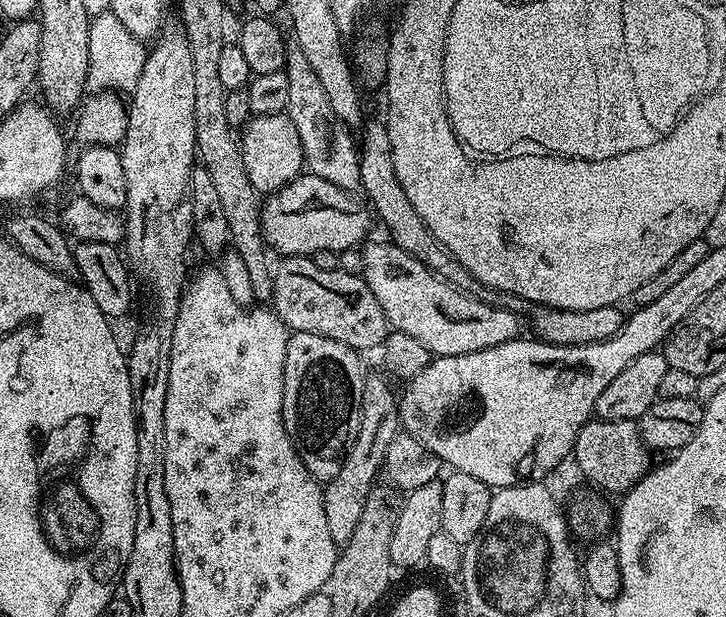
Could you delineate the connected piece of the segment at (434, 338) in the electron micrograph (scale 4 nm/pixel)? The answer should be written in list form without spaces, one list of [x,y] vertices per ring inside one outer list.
[[[387,239],[365,243],[362,251],[360,264],[364,267],[364,281],[374,290],[374,298],[378,298],[378,306],[382,306],[389,325],[395,331],[410,334],[410,338],[418,338],[433,357],[470,354],[521,335],[521,317],[511,308],[493,306],[467,292],[460,292],[422,266],[418,258],[406,254],[406,250]]]

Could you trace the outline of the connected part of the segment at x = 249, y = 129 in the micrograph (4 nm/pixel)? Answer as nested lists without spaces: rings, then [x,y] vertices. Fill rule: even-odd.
[[[286,114],[279,116],[252,116],[238,136],[246,178],[261,194],[279,192],[280,189],[305,171],[302,138],[294,130],[294,122]]]

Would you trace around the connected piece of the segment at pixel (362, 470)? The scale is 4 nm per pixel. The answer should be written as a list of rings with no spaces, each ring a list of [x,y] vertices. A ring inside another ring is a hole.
[[[365,375],[362,386],[362,410],[358,418],[358,434],[348,447],[342,466],[334,478],[323,485],[324,505],[326,506],[326,523],[330,529],[330,538],[338,546],[350,542],[354,534],[366,498],[373,485],[377,483],[384,467],[386,450],[390,450],[390,442],[401,431],[400,401],[397,393],[380,376]]]

